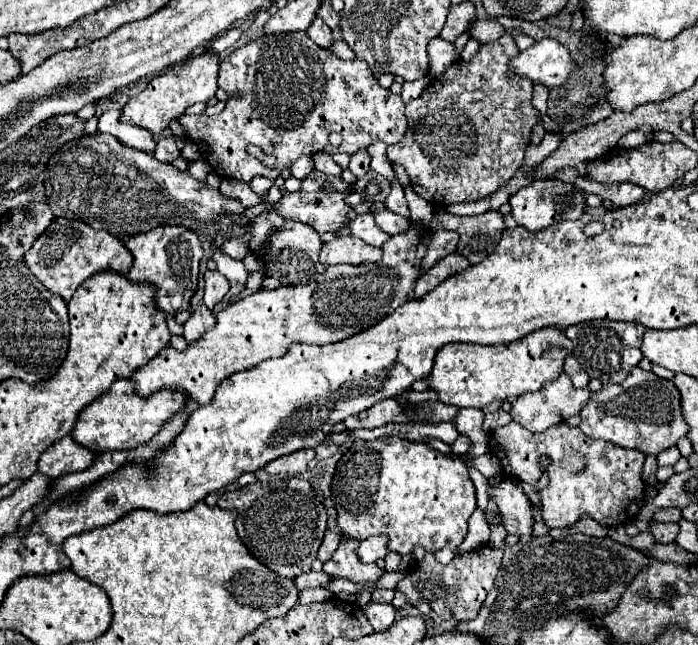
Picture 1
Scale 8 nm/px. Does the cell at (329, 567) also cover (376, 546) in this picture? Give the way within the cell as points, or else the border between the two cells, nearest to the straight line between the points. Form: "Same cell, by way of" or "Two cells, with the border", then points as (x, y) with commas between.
Two cells, with the border (359, 541), (359, 548), (357, 549), (358, 558), (365, 563), (376, 563)

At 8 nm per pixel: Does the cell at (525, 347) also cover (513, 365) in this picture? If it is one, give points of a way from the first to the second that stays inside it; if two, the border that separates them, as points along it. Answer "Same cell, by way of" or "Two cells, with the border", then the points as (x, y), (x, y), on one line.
Same cell, by way of (522, 358)

